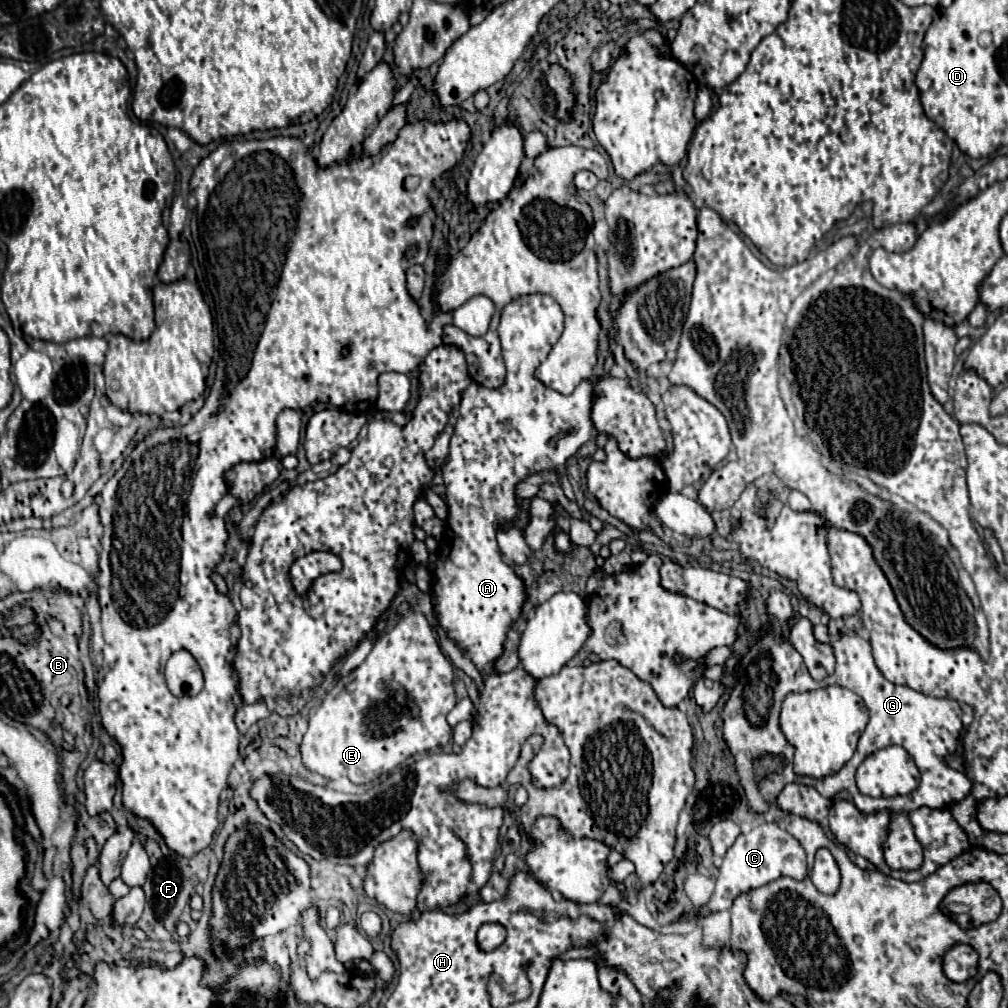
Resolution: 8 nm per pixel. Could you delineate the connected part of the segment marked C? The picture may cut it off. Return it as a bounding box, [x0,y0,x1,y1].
[692,823,806,919]

